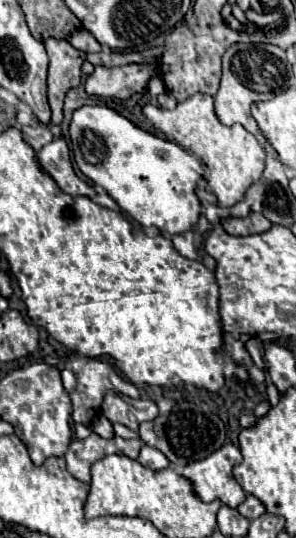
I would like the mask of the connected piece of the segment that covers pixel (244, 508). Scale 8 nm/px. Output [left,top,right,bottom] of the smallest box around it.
[237,495,265,521]

